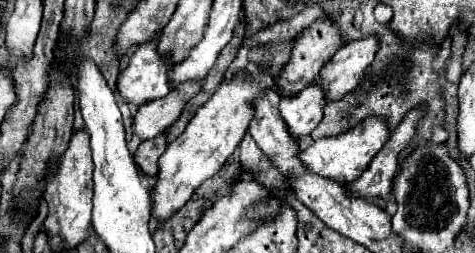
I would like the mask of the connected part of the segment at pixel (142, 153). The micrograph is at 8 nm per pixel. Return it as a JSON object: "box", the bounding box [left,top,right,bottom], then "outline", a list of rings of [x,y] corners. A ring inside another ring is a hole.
{"box":[133,132,167,176],"outline":[[[163,132],[161,136],[155,136],[155,138],[151,138],[151,140],[141,142],[139,148],[137,148],[137,152],[133,154],[137,166],[139,166],[145,174],[157,176],[157,172],[159,172],[157,160],[159,160],[159,156],[165,152],[165,148],[167,148],[167,134],[165,134],[165,132]]]}

